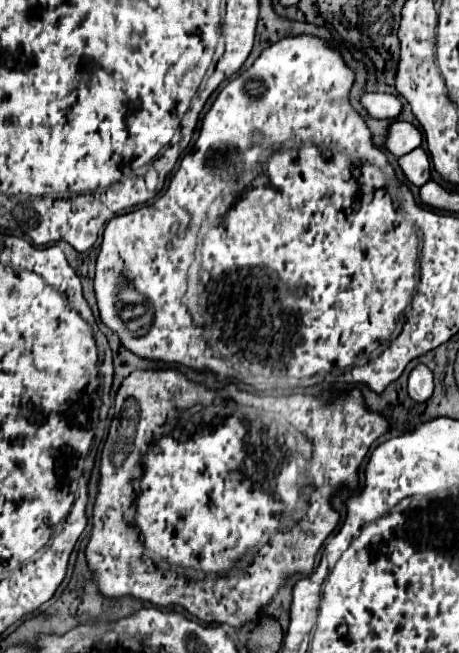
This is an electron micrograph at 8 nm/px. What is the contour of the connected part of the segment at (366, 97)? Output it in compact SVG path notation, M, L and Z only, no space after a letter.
M362 93L360 103L374 119L396 119L402 111L400 99L388 93Z

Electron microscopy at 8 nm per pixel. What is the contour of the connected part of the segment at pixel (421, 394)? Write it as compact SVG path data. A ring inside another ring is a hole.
M420 363L412 369L410 377L408 377L408 393L416 402L427 401L434 391L434 375L432 371Z

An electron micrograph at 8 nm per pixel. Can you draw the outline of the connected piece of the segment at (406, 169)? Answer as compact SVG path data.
M416 147L410 153L398 157L398 167L402 169L404 177L416 187L424 185L430 179L430 161L422 147Z

